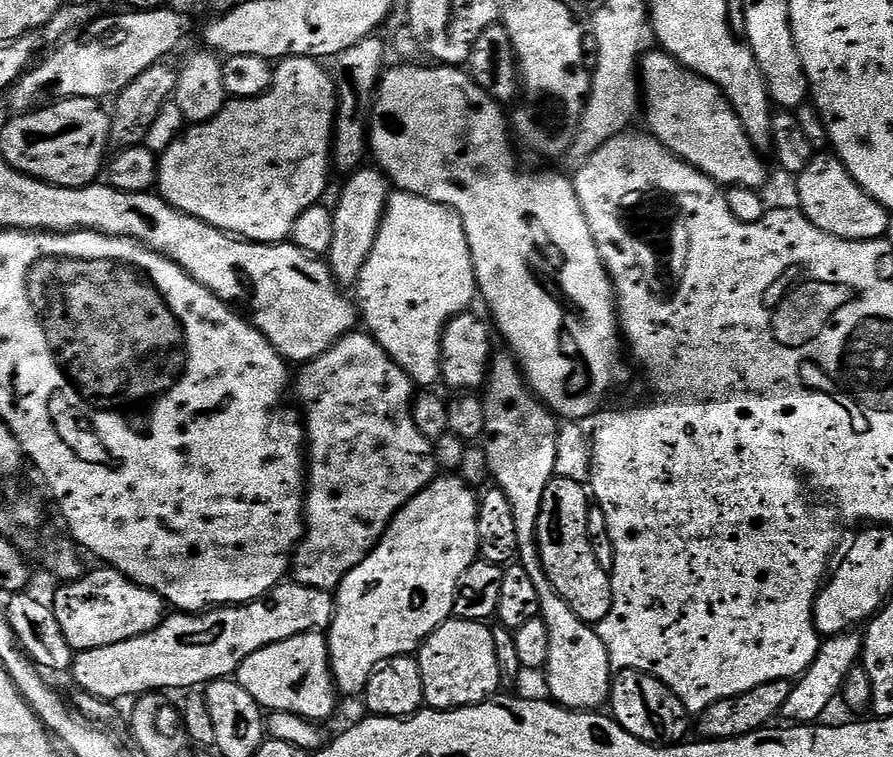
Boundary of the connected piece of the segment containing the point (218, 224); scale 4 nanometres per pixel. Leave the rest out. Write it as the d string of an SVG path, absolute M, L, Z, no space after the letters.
M289 56L275 65L272 87L251 98L225 103L213 120L189 127L159 157L159 195L167 204L215 228L254 244L287 241L298 214L325 199L328 171L334 168L332 142L338 111L338 84L319 59Z

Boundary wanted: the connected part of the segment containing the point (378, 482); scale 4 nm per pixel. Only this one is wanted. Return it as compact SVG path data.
M353 330L349 332L334 347L328 348L318 358L308 361L297 372L300 373L297 376L295 373L294 376L294 396L296 392L297 398L302 403L308 404L308 416L306 412L306 503L304 506L306 531L294 549L294 555L290 560L290 572L295 583L335 590L344 581L346 574L350 570L354 570L354 566L363 562L369 552L375 548L376 543L380 541L380 537L388 529L388 523L393 520L396 513L409 500L413 500L427 484L431 484L436 479L438 475L436 454L433 441L424 437L422 430L418 430L418 426L414 426L414 418L412 417L414 385L412 379L409 378L402 366L398 366L398 362L394 362L390 358L390 354L386 350L382 350L379 342L367 331Z

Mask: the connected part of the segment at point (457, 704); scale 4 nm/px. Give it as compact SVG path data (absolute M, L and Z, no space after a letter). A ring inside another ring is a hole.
M449 618L425 638L418 649L418 659L424 703L429 709L469 708L472 704L493 699L501 691L498 656L492 629L487 623Z

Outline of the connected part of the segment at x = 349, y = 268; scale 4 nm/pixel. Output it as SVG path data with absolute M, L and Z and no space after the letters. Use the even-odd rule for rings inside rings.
M361 167L345 179L348 181L340 192L340 201L334 204L334 242L330 242L326 263L341 286L359 281L362 266L366 266L366 258L370 258L370 250L374 250L374 238L378 238L380 223L388 209L390 181L383 172L368 167Z

